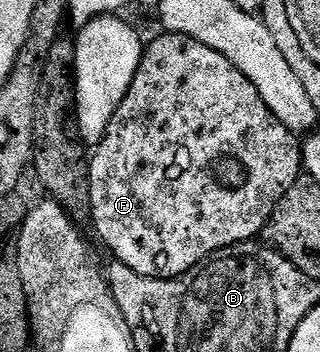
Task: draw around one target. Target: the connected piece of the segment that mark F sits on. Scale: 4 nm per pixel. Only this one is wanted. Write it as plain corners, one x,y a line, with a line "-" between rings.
165,32
160,34
153,41
148,41
147,47
141,53
141,61
139,62
139,70
135,70
135,78
131,82
131,86
127,90
127,94
123,98
123,102
119,106
119,110
115,110
115,114
111,118
111,122
105,131
105,137
101,139
100,144
92,149
91,159
89,160
89,212
93,216
93,228
97,231
97,236
114,252
116,259
120,263
131,266
131,270
135,270
135,274
140,276
150,276
156,280
173,280
176,276
182,276
185,272
189,272
196,264
201,264
208,256
215,254
224,248
234,248
237,244
243,244
252,241
254,238
260,237
265,230
265,224
273,216
273,211
278,202
283,198
283,194
287,194
287,190
291,190
291,186
295,186
295,182
303,174
303,165
301,162
301,145
298,133
292,132
287,126
283,126
283,122
279,122
279,118
275,118
275,114
271,114
271,110
267,106
267,102
263,102
263,98
259,94
259,90
255,90
255,86
251,86
251,82
239,71
227,57
219,54
215,50
211,50
211,46
203,46
203,42
199,42
190,36
184,36
178,32

